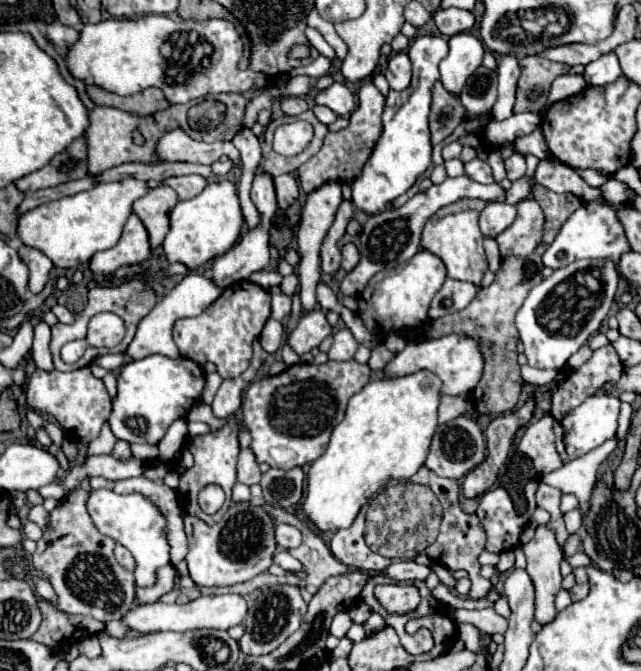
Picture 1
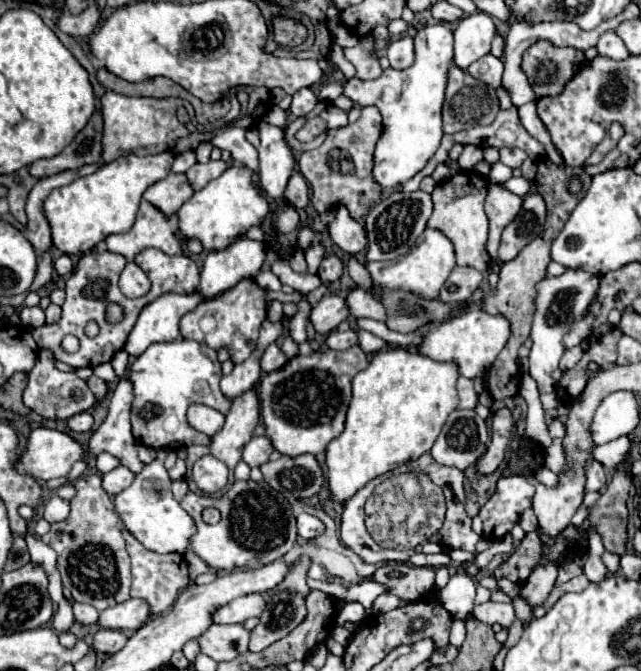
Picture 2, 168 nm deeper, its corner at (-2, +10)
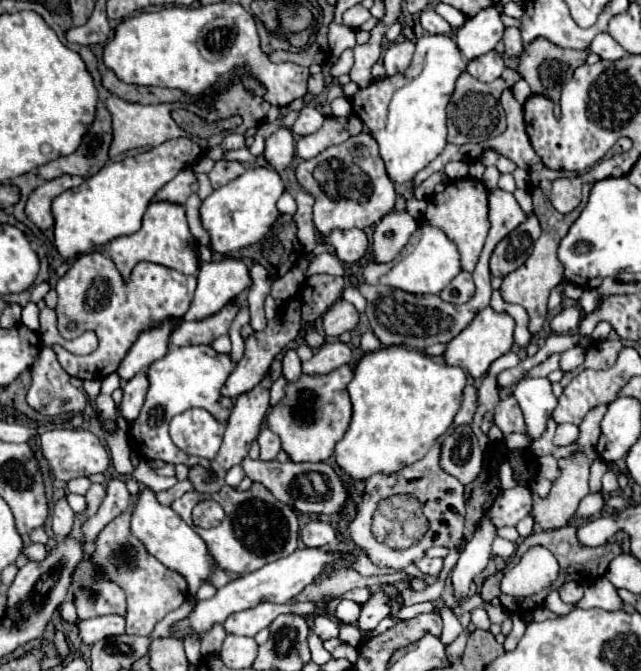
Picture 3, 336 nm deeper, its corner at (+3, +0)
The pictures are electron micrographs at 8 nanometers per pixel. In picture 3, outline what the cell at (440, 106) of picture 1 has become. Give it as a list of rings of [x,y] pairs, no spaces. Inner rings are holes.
[[[504,69],[504,73],[496,81],[480,83],[478,79],[474,79],[470,73],[464,71],[456,81],[454,95],[448,103],[448,143],[454,145],[472,143],[472,119],[474,119],[474,143],[482,143],[490,137],[500,135],[506,129],[506,115],[500,105],[500,93],[504,89],[510,89],[518,79],[520,75],[516,71]]]

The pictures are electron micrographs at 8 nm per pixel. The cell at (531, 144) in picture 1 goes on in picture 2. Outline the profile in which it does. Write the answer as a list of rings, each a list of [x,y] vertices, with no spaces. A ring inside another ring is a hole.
[[[499,87],[497,91],[499,91],[499,101],[501,101],[501,111],[499,111],[499,117],[495,119],[495,123],[489,125],[489,127],[477,125],[475,129],[467,129],[467,131],[463,131],[463,133],[445,135],[443,141],[441,141],[441,147],[439,147],[437,153],[435,153],[435,157],[429,161],[429,165],[427,165],[421,173],[417,173],[413,179],[409,179],[409,181],[403,185],[403,191],[417,191],[421,179],[423,179],[425,175],[431,175],[433,169],[435,169],[439,163],[445,163],[445,161],[447,161],[447,153],[449,153],[449,149],[451,149],[455,143],[461,143],[461,145],[477,145],[477,147],[485,147],[485,145],[487,145],[487,147],[497,147],[497,149],[501,149],[501,147],[519,147],[519,149],[523,149],[533,161],[539,161],[539,159],[545,157],[545,147],[543,147],[535,137],[531,137],[531,135],[525,131],[525,127],[521,125],[519,115],[517,115],[517,107],[511,103],[509,93],[507,93],[503,87]]]

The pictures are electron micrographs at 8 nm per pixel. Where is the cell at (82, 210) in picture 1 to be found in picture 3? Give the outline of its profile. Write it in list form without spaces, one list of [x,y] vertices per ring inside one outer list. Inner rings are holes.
[[[188,137],[170,139],[146,153],[108,163],[80,187],[64,191],[52,203],[56,251],[64,259],[74,259],[82,253],[100,249],[112,239],[136,233],[142,227],[142,215],[154,193],[172,181],[184,165],[194,165],[200,155],[202,149]]]

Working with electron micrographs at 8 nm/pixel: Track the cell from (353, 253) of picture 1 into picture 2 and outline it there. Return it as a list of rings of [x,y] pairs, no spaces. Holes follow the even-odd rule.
[[[341,207],[335,215],[335,219],[329,223],[329,235],[335,245],[339,245],[343,251],[355,255],[365,249],[367,237],[365,237],[365,227],[355,221],[345,207]]]

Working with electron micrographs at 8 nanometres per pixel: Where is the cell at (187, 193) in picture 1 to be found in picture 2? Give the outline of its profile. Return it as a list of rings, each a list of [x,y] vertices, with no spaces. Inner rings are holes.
[[[219,159],[219,161],[209,161],[209,163],[195,163],[189,171],[187,171],[187,179],[191,181],[193,189],[203,189],[209,181],[217,179],[225,169],[227,169],[227,161]]]

